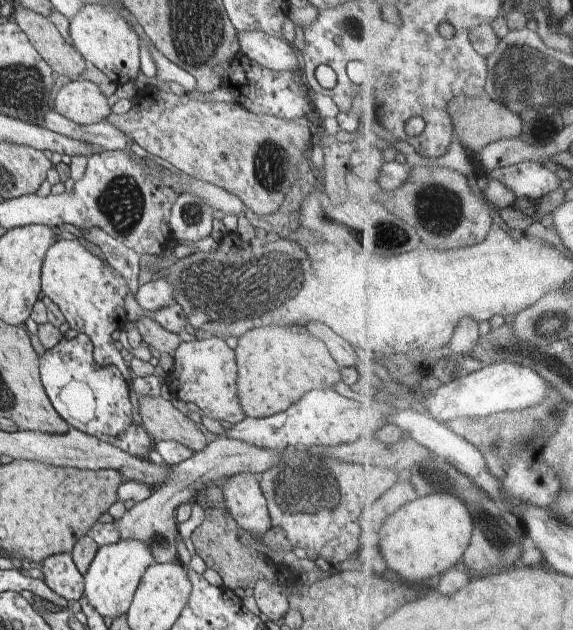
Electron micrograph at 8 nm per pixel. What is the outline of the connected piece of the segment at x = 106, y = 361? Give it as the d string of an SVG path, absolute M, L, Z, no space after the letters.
M59 239L54 245L50 245L44 265L42 265L42 296L50 297L62 311L65 321L72 329L76 329L79 333L85 333L92 340L94 349L94 361L100 367L107 365L116 365L120 369L120 373L130 382L134 375L124 362L122 353L114 347L116 335L125 329L128 323L126 318L125 298L128 293L133 293L126 283L126 279L117 273L104 259L100 259L97 255L82 245L78 239L62 240Z

